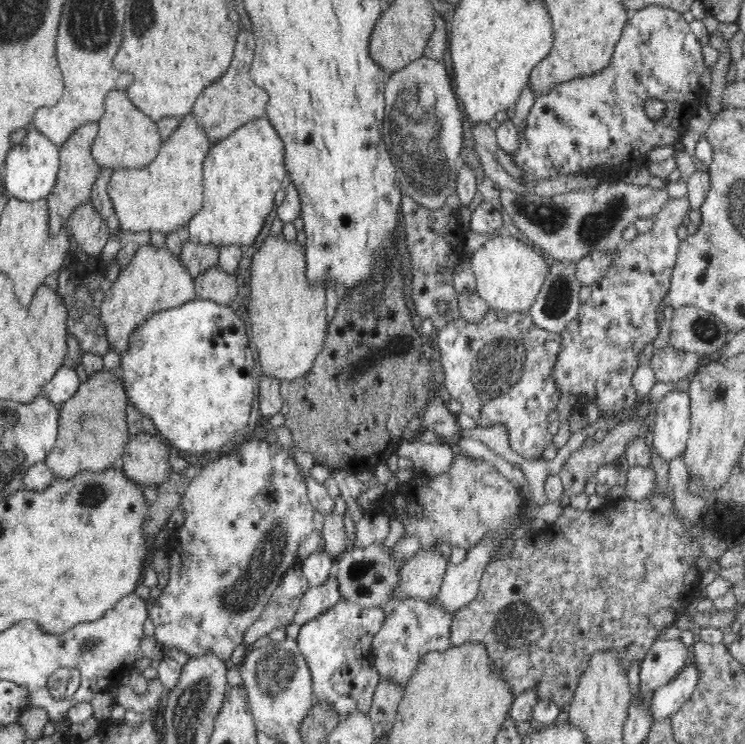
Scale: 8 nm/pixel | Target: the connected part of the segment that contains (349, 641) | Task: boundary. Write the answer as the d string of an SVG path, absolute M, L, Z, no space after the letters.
M341 598L334 606L300 626L296 640L313 678L315 700L335 708L342 720L356 710L364 714L370 710L381 676L374 668L369 649L374 634L382 628L383 619L381 607L361 607Z

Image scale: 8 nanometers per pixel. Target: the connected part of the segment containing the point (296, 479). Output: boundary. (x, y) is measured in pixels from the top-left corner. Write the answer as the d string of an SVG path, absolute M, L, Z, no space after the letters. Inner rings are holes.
M262 436L259 439L250 438L246 441L238 441L232 448L224 451L217 459L206 462L202 470L198 474L195 474L190 484L184 488L183 495L181 496L181 507L185 518L182 526L176 532L178 546L180 546L178 548L180 550L180 558L178 558L178 562L174 562L174 565L170 569L170 578L166 587L148 611L155 628L154 637L165 654L169 654L167 652L168 648L172 648L172 650L186 652L189 658L194 658L198 654L213 652L217 658L224 662L230 660L234 648L243 642L246 630L262 614L262 610L264 610L266 602L270 600L270 596L272 596L273 590L278 586L278 582L280 582L282 576L294 564L294 559L298 558L298 546L300 546L300 542L306 540L314 532L315 508L308 498L305 477L300 471L300 467L294 461L289 450L284 449L267 436ZM244 464L250 468L252 474L244 474Z

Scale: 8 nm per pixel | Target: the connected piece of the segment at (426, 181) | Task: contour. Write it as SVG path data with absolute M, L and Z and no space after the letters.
M423 55L390 74L384 88L381 133L396 167L398 186L428 210L447 206L446 198L456 190L464 118L448 78L442 59Z

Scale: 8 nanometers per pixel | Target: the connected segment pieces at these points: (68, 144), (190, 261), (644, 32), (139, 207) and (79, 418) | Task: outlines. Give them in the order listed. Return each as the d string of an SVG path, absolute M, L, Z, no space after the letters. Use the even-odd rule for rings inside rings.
M86 122L78 126L59 147L59 170L54 188L47 196L49 204L49 232L50 236L58 235L64 224L68 223L70 214L86 203L91 195L92 187L101 167L91 154L92 144L99 130L98 122Z
M190 240L184 244L180 258L182 258L182 265L184 265L190 277L196 279L209 269L217 267L219 264L219 252L220 248L218 247L202 245Z
M651 3L650 6L629 12L628 15L610 64L604 70L600 70L598 74L583 75L582 78L572 78L568 82L559 83L535 98L526 120L528 126L524 134L520 134L518 150L514 152L514 162L526 174L524 184L532 184L536 180L552 178L558 174L598 170L604 162L616 168L618 164L624 164L624 160L640 160L656 146L666 147L674 144L688 128L688 121L702 104L698 98L698 80L704 72L700 41L694 36L682 14L671 10L669 6ZM650 98L661 100L666 106L661 119L650 119L646 115L644 102Z
M191 111L181 119L172 136L162 141L158 156L148 166L114 169L107 189L121 228L132 233L148 230L167 236L189 226L190 219L202 206L202 164L211 144Z
M104 370L88 375L88 382L81 384L59 409L58 436L45 460L54 478L74 478L82 470L103 471L122 460L130 439L125 413L128 397L116 376Z

